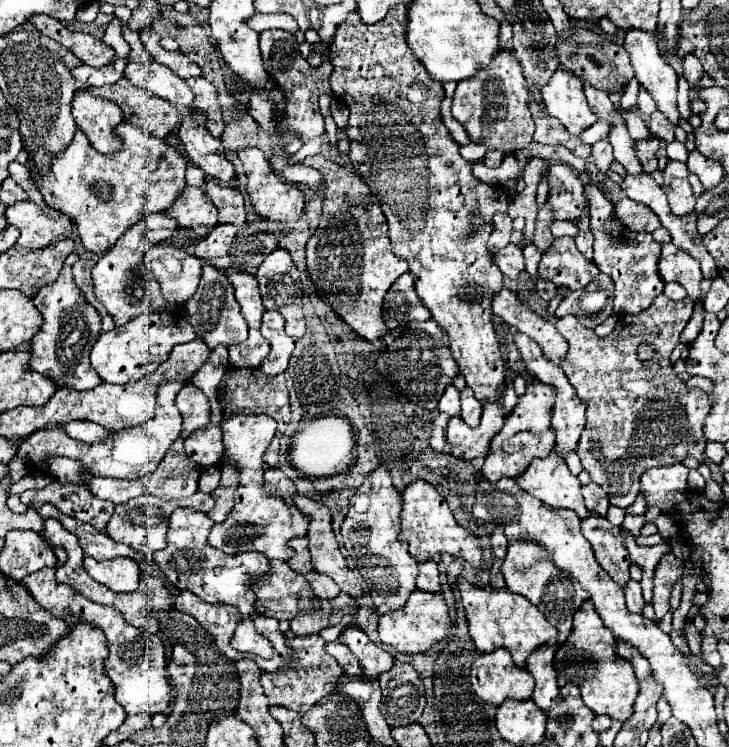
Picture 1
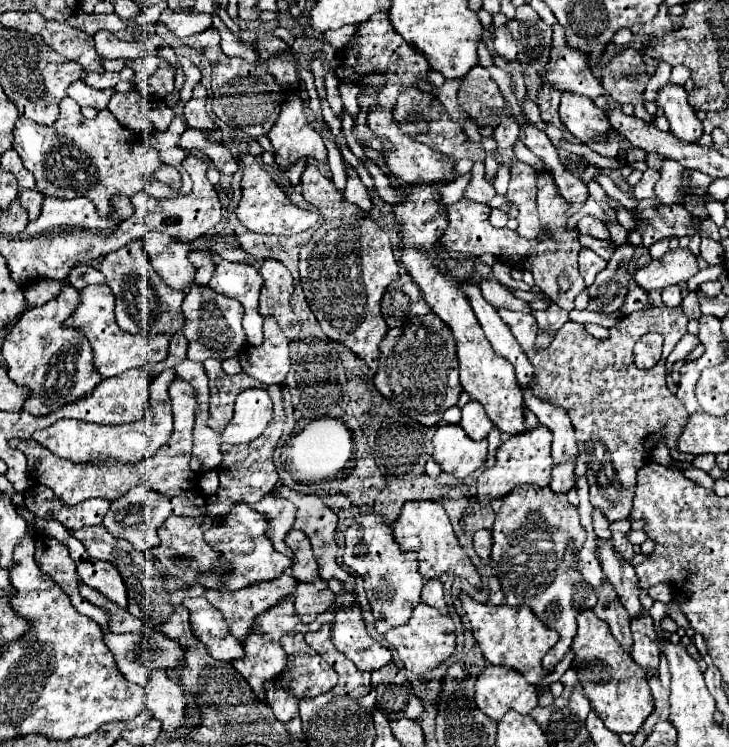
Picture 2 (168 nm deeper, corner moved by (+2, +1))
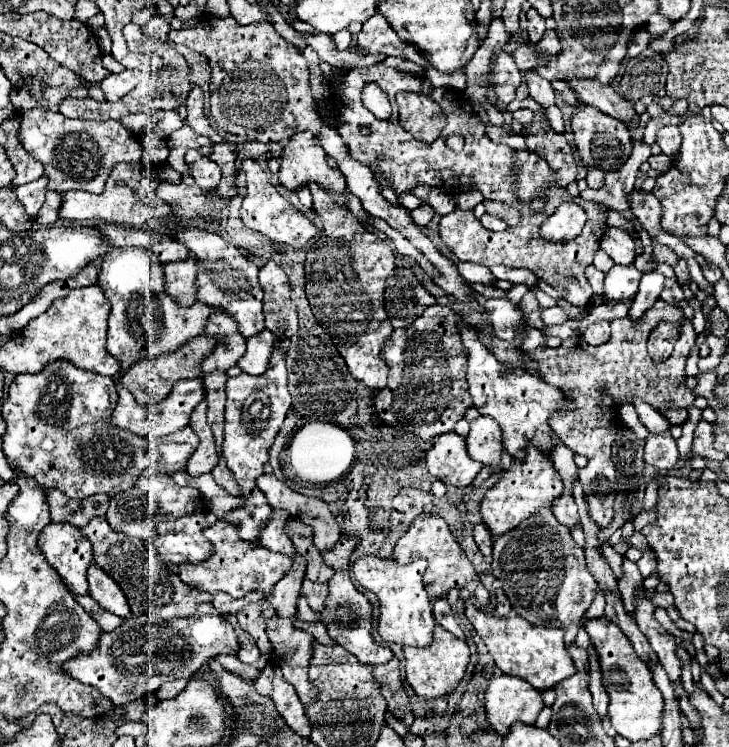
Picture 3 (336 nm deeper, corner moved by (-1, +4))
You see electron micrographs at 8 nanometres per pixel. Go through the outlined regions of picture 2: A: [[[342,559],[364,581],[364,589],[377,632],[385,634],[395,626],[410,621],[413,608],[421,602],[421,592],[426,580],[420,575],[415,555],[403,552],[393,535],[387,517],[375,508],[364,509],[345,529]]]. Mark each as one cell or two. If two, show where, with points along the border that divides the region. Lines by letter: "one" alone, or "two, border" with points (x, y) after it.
A: one

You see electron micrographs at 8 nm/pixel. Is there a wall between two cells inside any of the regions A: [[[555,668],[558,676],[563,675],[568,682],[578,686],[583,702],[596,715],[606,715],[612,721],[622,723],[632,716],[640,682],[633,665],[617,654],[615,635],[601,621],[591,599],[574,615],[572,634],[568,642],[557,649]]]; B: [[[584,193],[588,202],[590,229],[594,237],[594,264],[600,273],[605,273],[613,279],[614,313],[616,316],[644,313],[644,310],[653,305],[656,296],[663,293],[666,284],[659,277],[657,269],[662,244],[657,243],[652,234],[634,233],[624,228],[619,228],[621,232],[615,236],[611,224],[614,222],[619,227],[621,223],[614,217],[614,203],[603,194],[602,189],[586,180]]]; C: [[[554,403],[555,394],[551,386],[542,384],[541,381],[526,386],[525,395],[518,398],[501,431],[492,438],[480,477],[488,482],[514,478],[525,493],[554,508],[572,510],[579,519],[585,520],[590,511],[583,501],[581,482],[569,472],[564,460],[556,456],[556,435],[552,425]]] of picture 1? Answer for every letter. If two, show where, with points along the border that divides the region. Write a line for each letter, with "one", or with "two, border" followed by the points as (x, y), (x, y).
A: one
B: one
C: two, border (554, 448), (546, 457), (533, 460), (515, 479)

